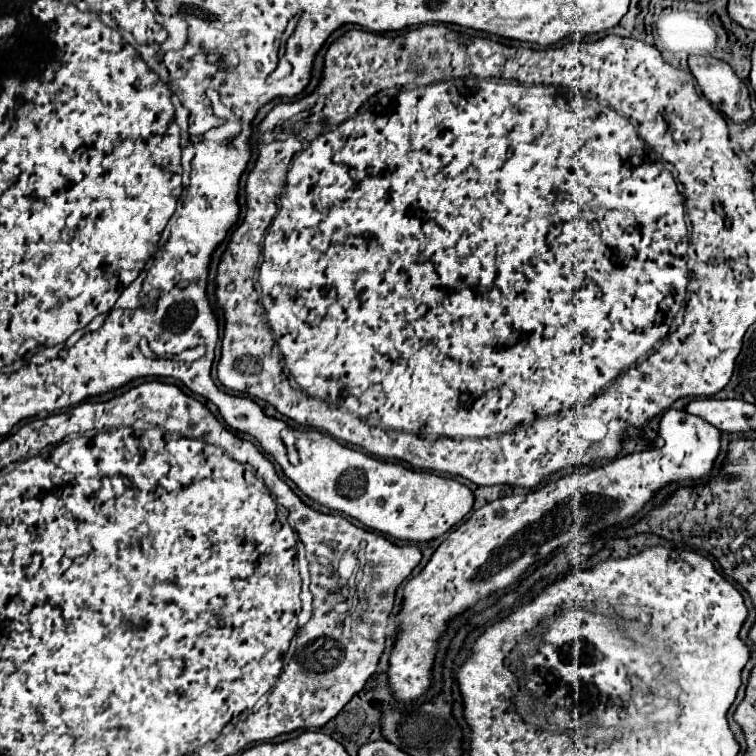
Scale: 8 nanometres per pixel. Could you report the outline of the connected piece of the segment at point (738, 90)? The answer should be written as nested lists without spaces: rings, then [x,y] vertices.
[[[706,55],[690,57],[688,67],[700,85],[702,95],[712,105],[716,105],[730,121],[744,123],[752,117],[748,87],[728,63]]]

